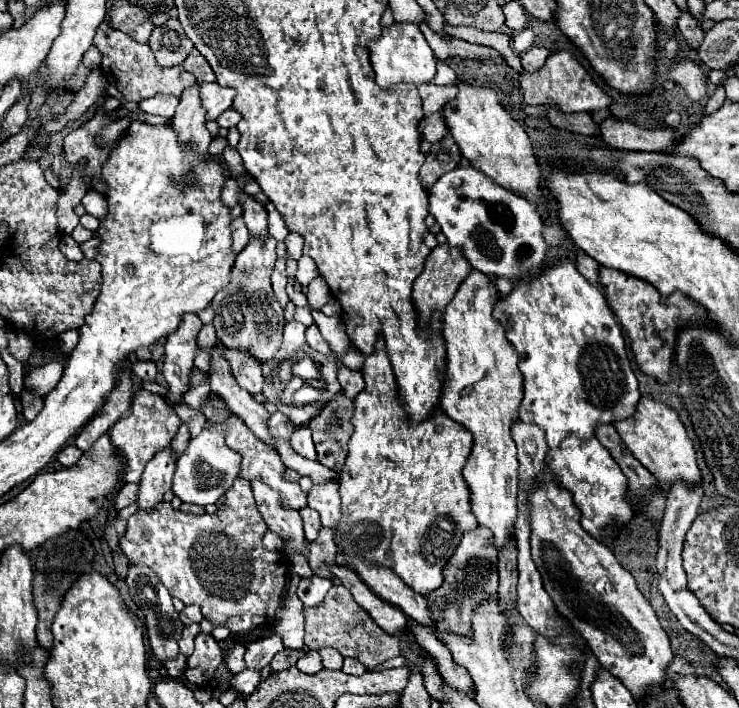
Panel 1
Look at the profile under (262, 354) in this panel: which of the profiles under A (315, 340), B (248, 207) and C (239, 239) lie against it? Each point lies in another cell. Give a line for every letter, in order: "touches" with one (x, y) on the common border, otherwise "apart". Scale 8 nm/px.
A: apart
B: touches (259, 236)
C: touches (244, 246)

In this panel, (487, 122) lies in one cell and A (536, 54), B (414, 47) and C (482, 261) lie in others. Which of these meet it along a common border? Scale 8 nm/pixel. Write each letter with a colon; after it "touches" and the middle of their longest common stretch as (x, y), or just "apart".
A: apart
B: apart
C: touches (495, 182)

